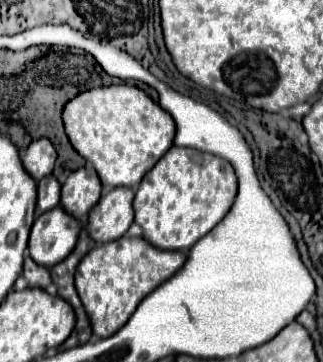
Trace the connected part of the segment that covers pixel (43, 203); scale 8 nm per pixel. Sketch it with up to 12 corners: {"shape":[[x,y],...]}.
{"shape":[[55,175],[37,183],[37,215],[59,205]]}

